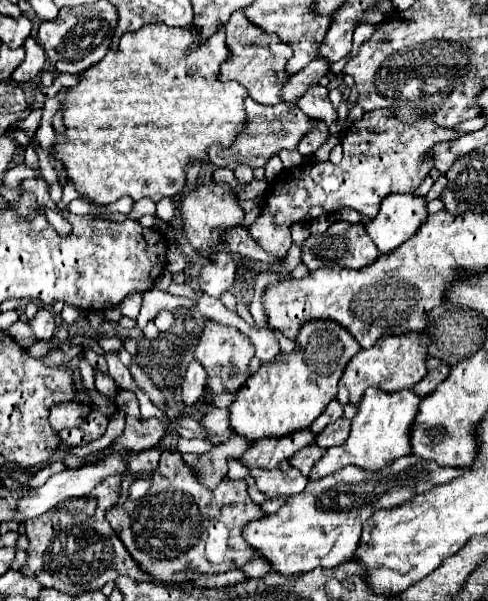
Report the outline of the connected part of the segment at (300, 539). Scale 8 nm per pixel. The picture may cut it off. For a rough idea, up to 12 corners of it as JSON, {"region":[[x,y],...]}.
{"region":[[416,454],[308,480],[244,538],[286,576],[354,560],[372,512],[470,468]]}

